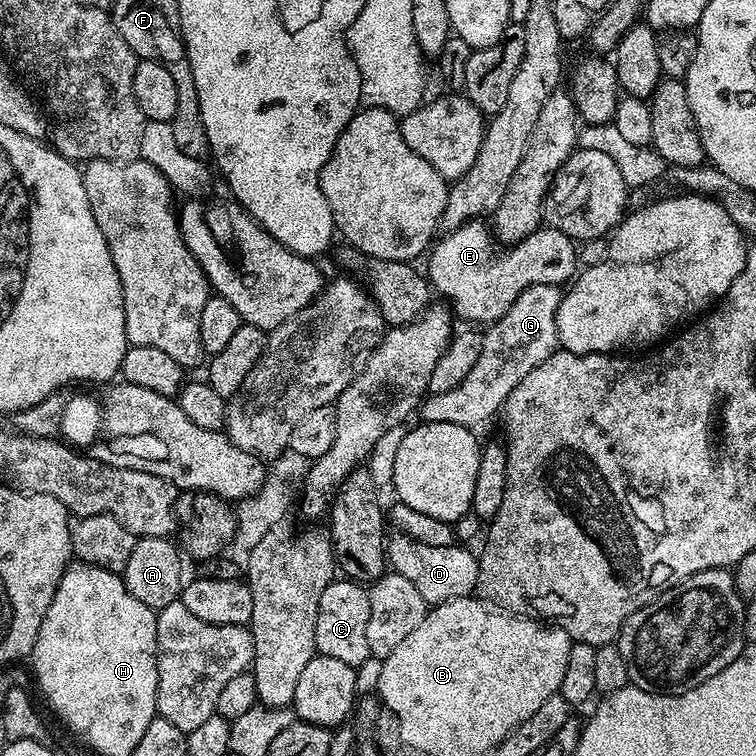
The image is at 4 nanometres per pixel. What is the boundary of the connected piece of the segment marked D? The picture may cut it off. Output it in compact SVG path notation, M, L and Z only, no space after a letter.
M396 534L387 543L386 558L393 571L409 579L422 598L435 606L456 597L471 595L475 591L479 559L474 552L464 548L467 547L460 544L450 547L426 546L409 536Z

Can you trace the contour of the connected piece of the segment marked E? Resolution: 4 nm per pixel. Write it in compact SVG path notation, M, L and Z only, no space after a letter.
M472 221L462 227L451 229L444 234L444 238L431 247L426 261L426 276L431 287L442 297L452 308L453 313L472 322L489 324L496 321L513 305L517 296L530 285L554 285L560 286L567 283L578 268L578 248L575 241L561 231L554 230L547 226L537 228L534 234L528 235L519 243L505 248L495 243L491 229L483 225L483 221Z

